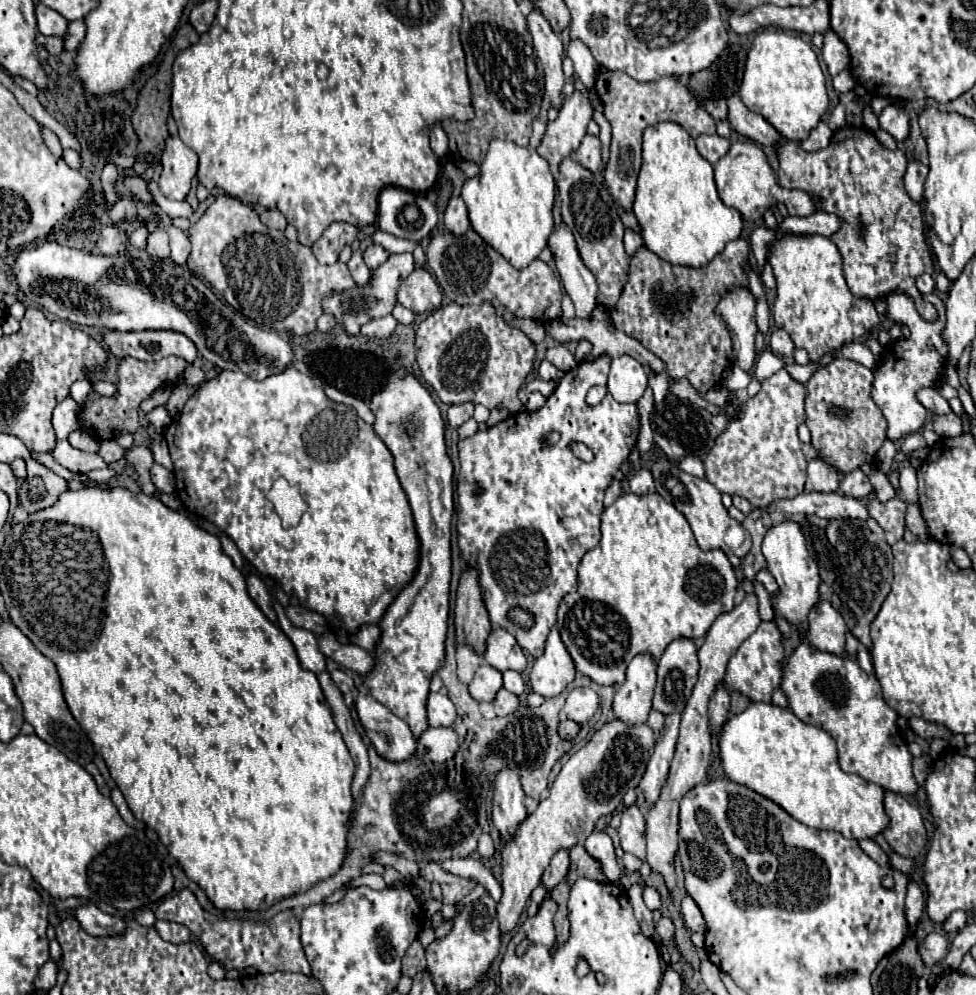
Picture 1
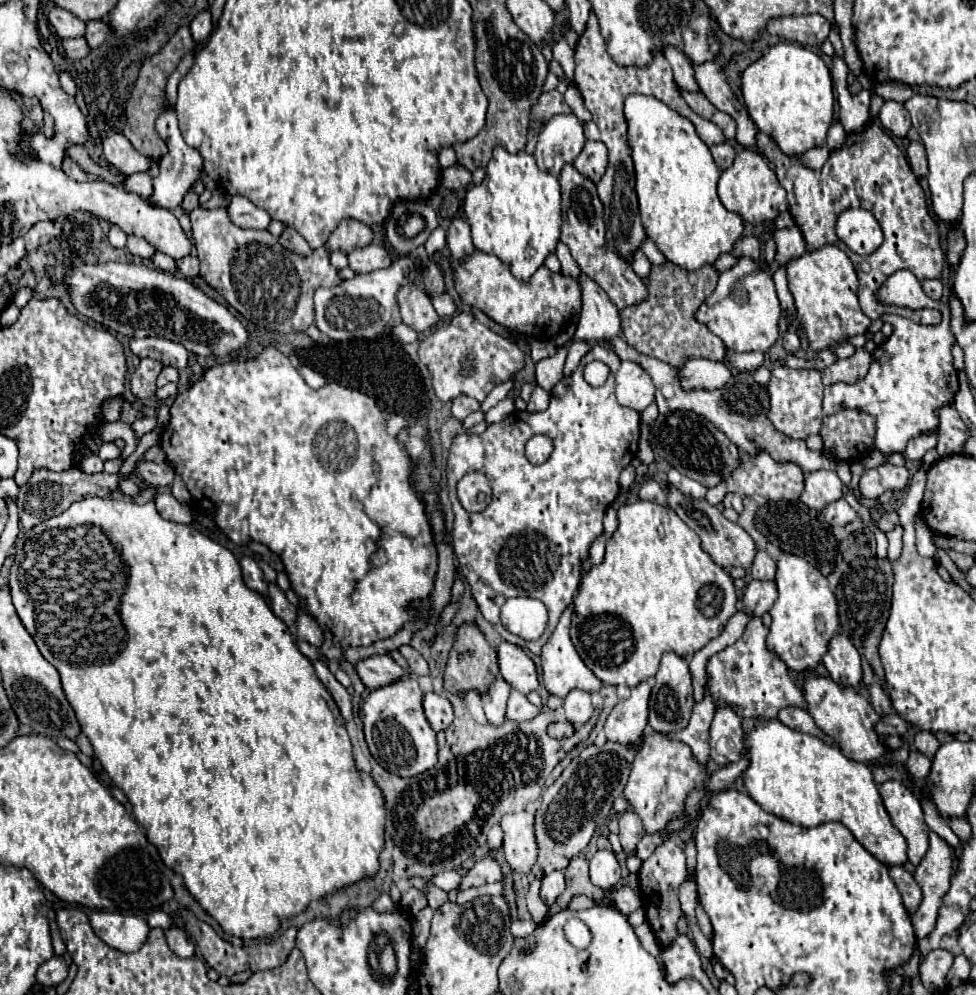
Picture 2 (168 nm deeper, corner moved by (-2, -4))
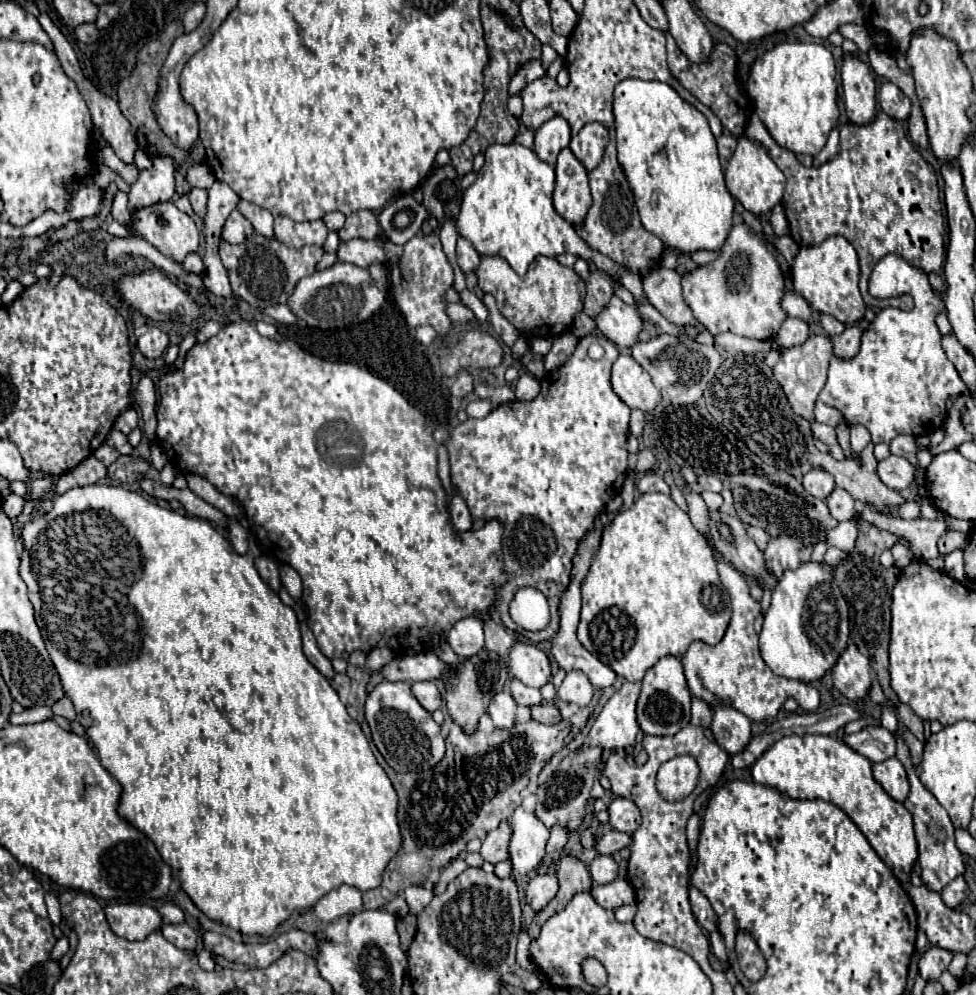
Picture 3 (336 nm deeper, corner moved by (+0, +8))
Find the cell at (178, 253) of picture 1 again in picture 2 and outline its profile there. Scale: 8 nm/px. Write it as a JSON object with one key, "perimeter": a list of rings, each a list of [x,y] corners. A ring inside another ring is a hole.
{"perimeter":[[[189,254],[181,260],[177,260],[177,268],[185,278],[193,278],[193,276],[199,274],[199,260],[197,260],[195,254]]]}

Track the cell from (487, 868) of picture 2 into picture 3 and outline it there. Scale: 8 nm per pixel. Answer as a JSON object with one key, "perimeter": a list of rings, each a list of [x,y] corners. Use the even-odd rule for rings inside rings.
{"perimeter":[[[503,820],[483,840],[481,856],[485,858],[485,862],[491,862],[491,864],[503,862],[509,856],[509,840],[511,840],[511,824],[509,820]]]}

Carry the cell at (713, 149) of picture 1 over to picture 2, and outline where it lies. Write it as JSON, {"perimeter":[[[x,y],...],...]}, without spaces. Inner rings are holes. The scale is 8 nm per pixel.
{"perimeter":[[[721,142],[721,144],[717,144],[717,146],[711,146],[709,150],[711,150],[711,156],[713,156],[715,164],[717,164],[721,170],[725,170],[725,168],[729,168],[729,166],[733,164],[735,150],[733,150],[733,146],[731,146],[729,142]]]}

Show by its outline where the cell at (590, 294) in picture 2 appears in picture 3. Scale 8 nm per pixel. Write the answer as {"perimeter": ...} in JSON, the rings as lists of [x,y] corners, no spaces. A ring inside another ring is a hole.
{"perimeter":[[[613,296],[609,306],[597,316],[597,328],[617,346],[629,348],[637,342],[639,332],[645,326],[645,320],[635,306],[625,304],[621,298]]]}

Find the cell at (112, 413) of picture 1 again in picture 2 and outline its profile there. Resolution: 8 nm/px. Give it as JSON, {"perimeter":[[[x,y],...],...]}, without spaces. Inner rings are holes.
{"perimeter":[[[145,358],[139,362],[139,366],[135,368],[133,376],[131,376],[131,392],[137,400],[149,400],[155,394],[155,380],[161,372],[163,364],[151,358]]]}

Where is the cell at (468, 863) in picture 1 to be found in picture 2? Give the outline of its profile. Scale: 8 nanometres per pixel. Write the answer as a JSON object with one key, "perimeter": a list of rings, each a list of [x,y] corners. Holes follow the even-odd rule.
{"perimeter":[[[511,920],[511,934],[513,936],[521,936],[521,938],[527,938],[533,930],[535,930],[535,922],[531,922],[531,920]]]}

